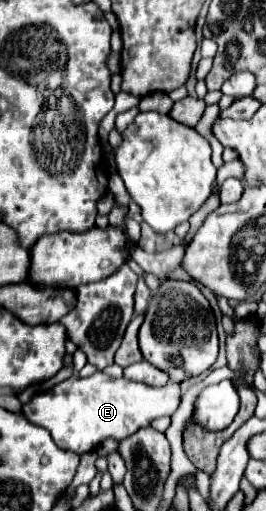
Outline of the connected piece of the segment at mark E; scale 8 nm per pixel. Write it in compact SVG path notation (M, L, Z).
M97 371L87 379L79 379L77 375L73 375L71 379L53 387L51 391L35 395L27 405L23 405L23 415L33 425L45 427L51 433L57 447L69 449L69 451L75 451L75 453L81 455L81 453L95 451L99 447L99 443L105 441L105 439L125 439L125 435L133 435L133 431L149 425L157 417L163 417L163 415L171 417L177 411L179 403L181 403L179 383L167 383L167 385L161 385L161 387L151 387L151 385L145 385L145 383L127 381L125 377L113 379L113 377L107 377L105 373Z

